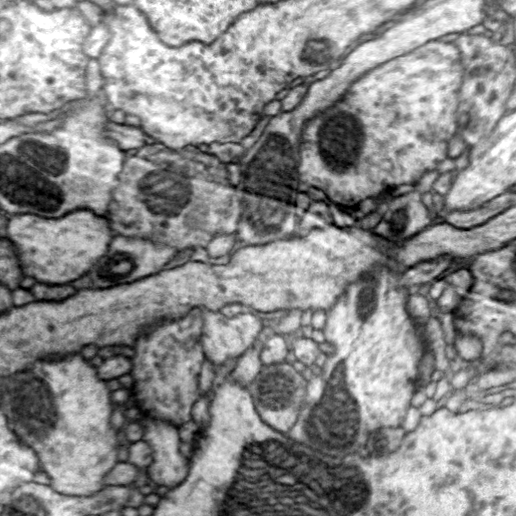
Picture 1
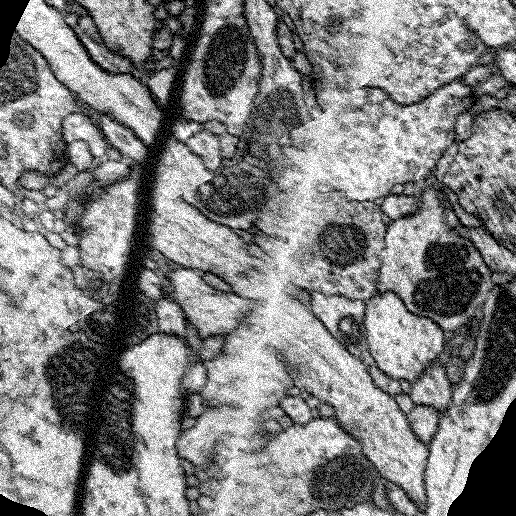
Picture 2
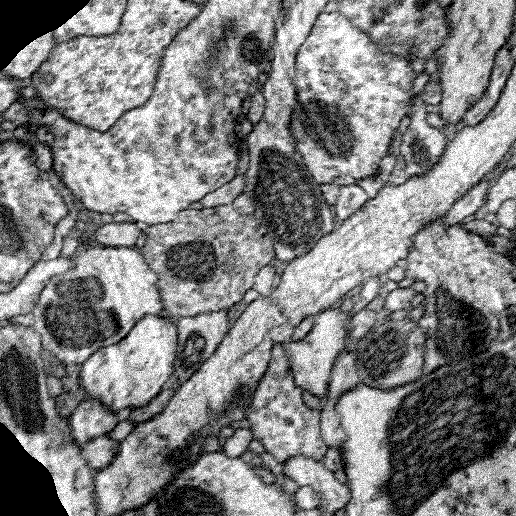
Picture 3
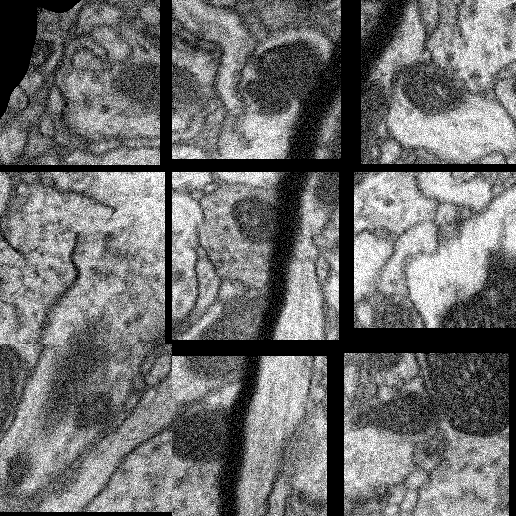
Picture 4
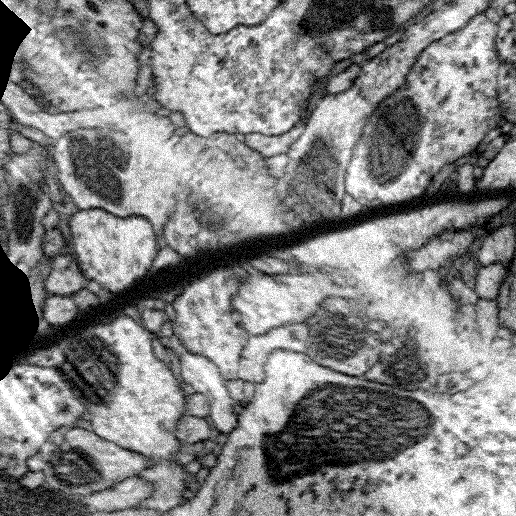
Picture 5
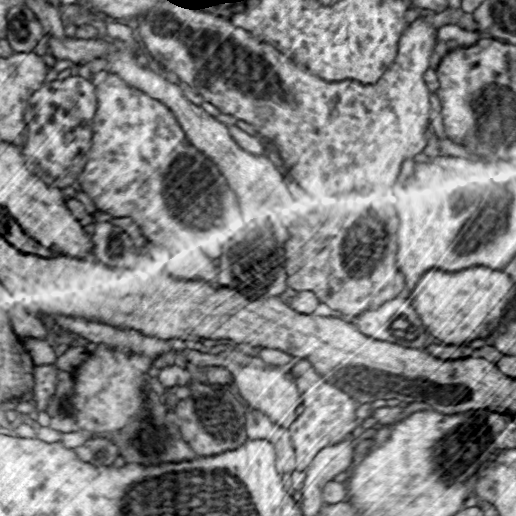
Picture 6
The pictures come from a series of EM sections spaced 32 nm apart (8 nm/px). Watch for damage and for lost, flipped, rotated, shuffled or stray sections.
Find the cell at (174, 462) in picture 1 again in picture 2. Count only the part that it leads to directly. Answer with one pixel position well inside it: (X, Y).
(193, 444)

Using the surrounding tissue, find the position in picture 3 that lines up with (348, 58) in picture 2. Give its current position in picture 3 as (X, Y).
(202, 120)

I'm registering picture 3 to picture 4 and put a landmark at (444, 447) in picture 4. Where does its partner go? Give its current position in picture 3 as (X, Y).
(514, 331)

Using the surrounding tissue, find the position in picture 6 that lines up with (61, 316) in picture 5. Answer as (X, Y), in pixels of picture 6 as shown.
(512, 369)

